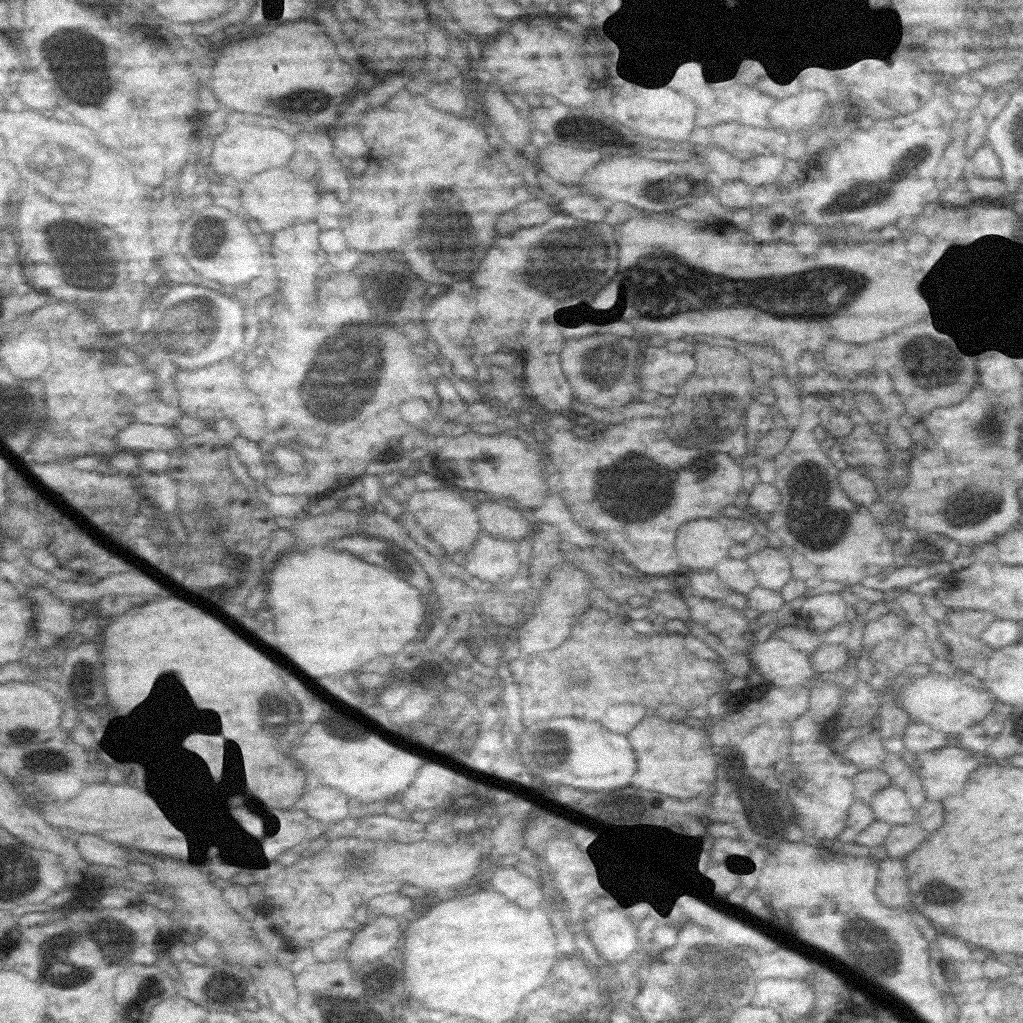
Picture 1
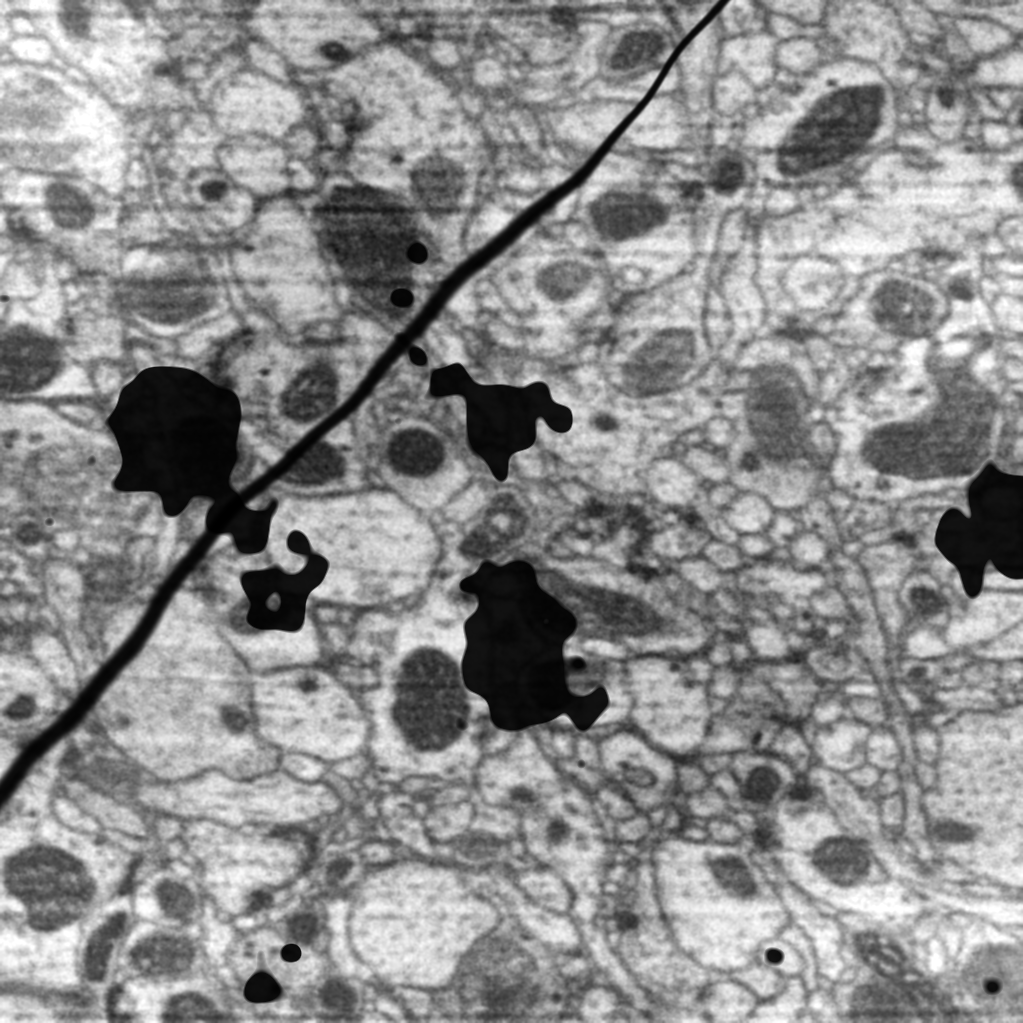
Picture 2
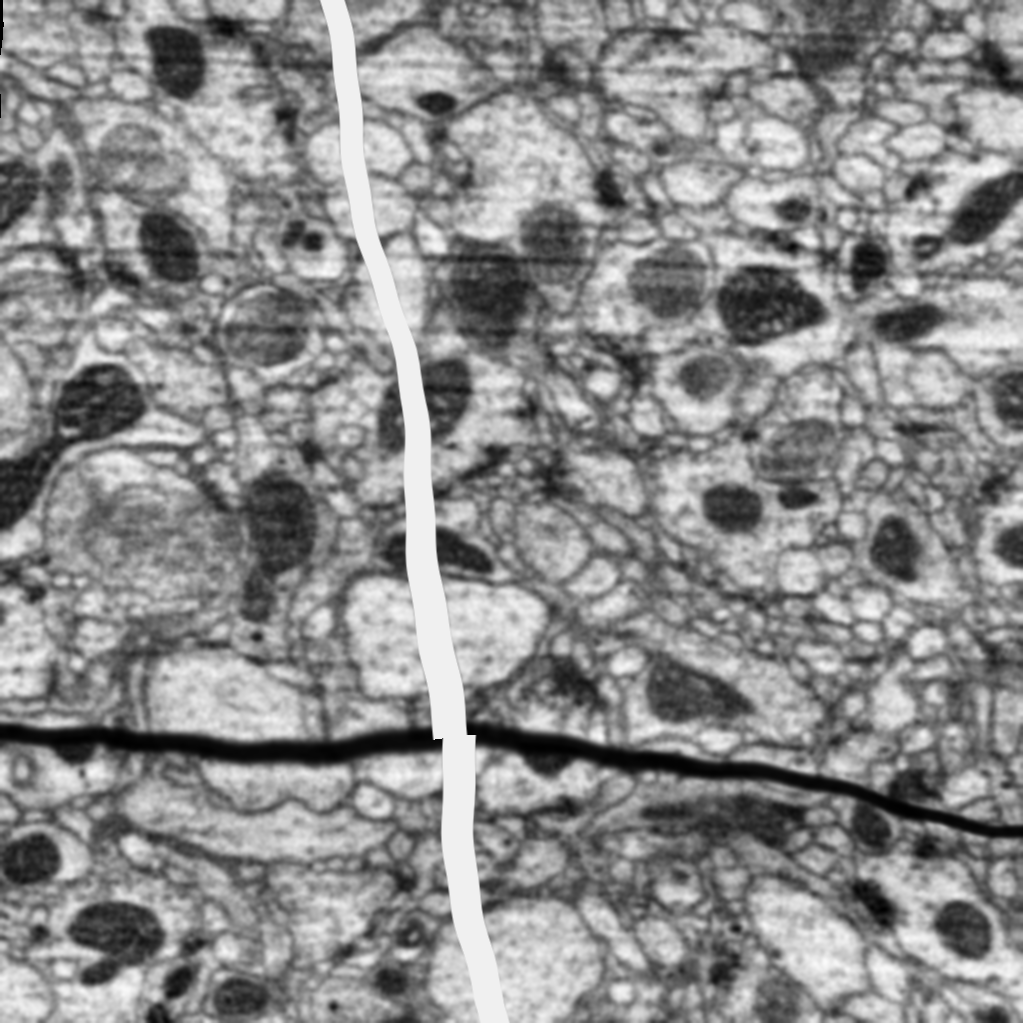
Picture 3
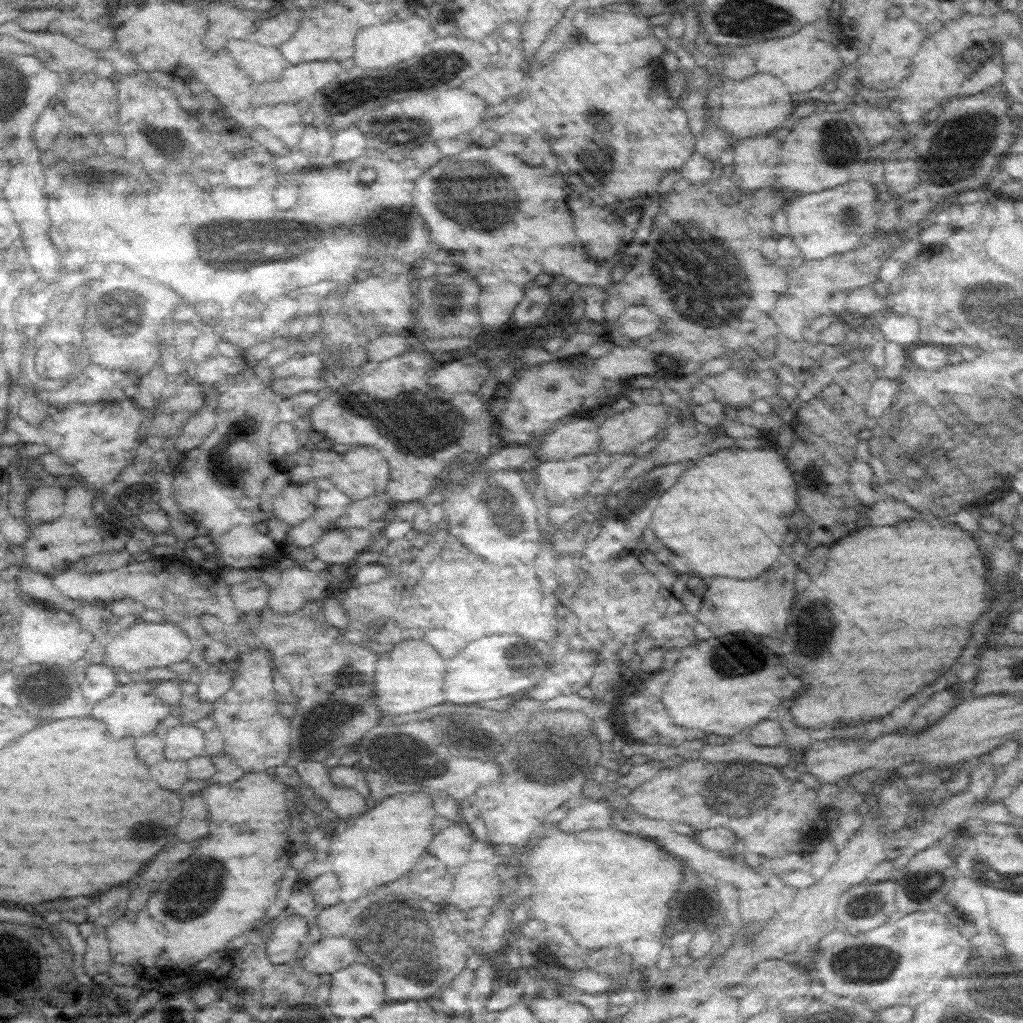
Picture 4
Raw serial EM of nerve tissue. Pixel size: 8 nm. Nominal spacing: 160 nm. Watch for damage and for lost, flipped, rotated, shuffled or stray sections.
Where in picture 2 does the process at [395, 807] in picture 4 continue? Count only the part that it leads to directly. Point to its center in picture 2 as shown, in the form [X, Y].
[720, 906]

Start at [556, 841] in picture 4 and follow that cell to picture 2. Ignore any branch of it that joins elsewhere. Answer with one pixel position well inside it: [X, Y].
[415, 921]

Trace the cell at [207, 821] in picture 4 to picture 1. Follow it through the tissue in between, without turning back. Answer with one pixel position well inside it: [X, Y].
[891, 889]

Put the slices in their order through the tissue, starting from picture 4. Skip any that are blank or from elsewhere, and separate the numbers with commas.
4, 1, 3, 2

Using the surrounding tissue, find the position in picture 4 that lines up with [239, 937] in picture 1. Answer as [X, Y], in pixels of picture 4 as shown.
[856, 859]

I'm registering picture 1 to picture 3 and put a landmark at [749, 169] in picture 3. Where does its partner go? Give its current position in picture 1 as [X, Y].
[643, 147]

